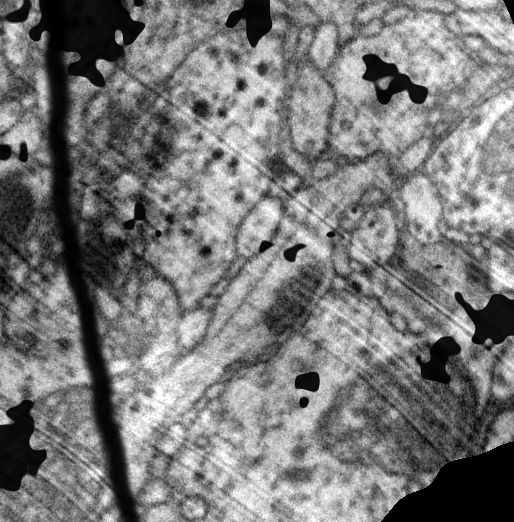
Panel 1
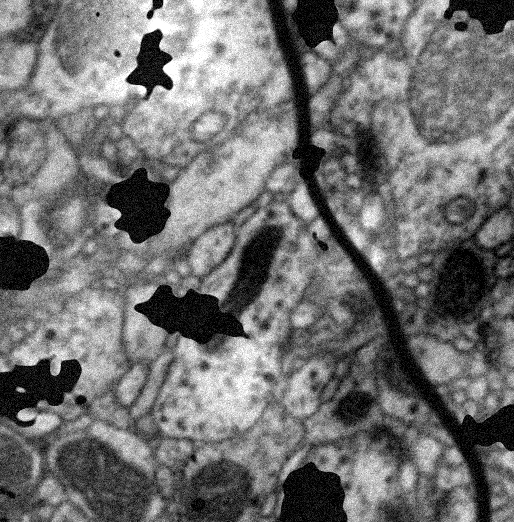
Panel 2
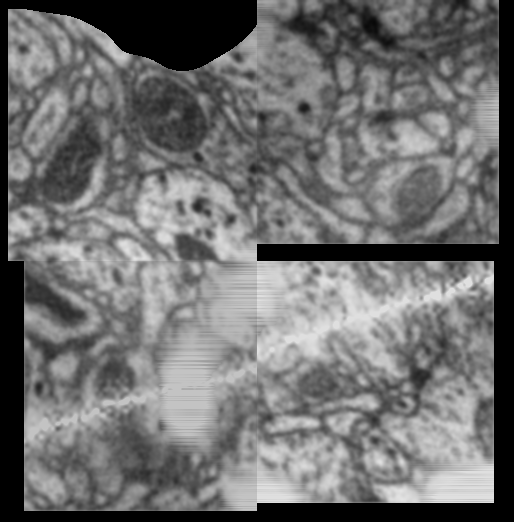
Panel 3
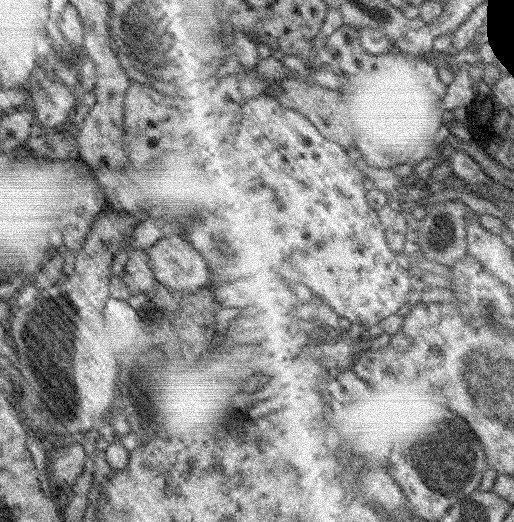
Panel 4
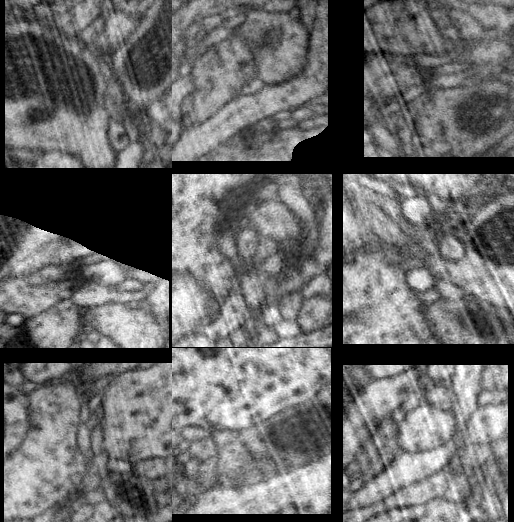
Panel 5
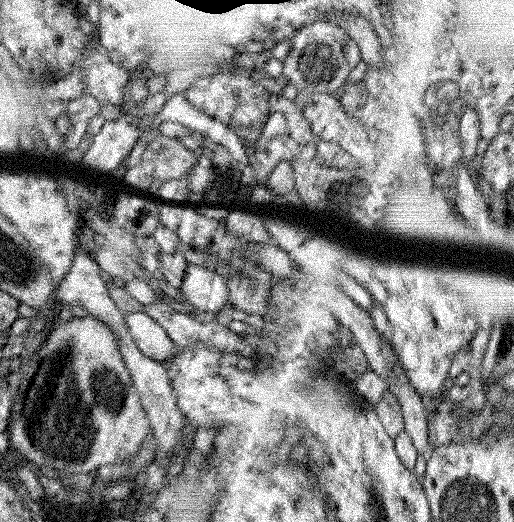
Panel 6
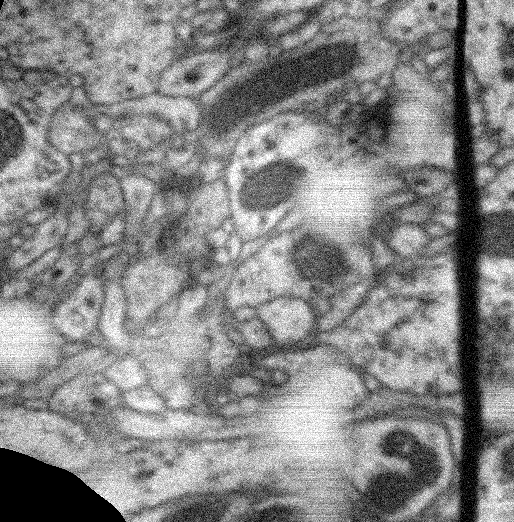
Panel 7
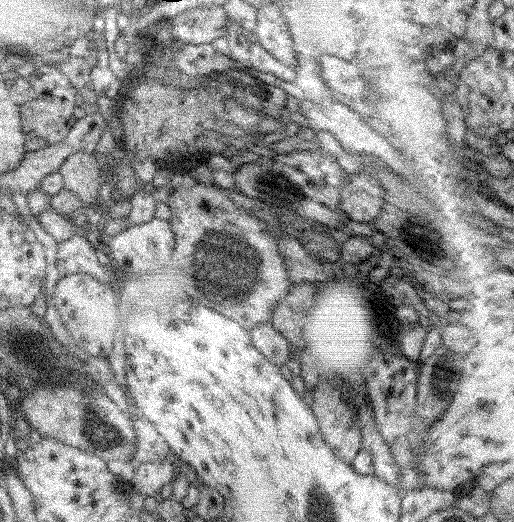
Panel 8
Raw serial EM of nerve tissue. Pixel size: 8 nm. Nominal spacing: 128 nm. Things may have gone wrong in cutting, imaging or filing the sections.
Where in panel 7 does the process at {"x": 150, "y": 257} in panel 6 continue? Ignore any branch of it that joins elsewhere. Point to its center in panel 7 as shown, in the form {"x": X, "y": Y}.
{"x": 343, "y": 304}

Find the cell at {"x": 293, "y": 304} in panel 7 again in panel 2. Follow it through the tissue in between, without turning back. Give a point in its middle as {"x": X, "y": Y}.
{"x": 208, "y": 252}

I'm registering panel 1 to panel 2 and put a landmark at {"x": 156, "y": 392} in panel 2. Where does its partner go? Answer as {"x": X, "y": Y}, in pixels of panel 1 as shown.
{"x": 292, "y": 63}

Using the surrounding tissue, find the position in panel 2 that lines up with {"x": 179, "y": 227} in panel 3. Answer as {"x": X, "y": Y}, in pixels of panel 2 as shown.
{"x": 194, "y": 379}

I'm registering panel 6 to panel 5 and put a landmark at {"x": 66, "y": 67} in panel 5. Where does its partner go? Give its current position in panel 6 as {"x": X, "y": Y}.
{"x": 59, "y": 362}

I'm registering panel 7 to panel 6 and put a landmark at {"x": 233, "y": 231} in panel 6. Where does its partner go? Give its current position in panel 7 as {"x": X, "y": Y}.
{"x": 251, "y": 267}

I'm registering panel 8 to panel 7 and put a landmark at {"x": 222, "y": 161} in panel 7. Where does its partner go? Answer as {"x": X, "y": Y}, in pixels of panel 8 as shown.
{"x": 290, "y": 134}

